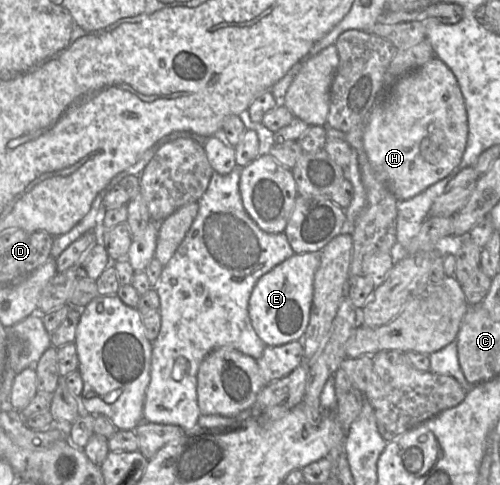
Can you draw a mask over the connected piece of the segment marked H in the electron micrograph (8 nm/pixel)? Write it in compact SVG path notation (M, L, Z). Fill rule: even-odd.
M434 56L432 59L413 72L404 75L387 89L383 88L383 91L380 92L378 99L375 101L367 116L363 134L364 149L367 153L370 163L372 164L379 178L387 185L389 190L393 193L398 201L410 199L424 191L429 186L447 177L460 164L466 148L467 139L467 111L460 86L451 69L437 56Z

